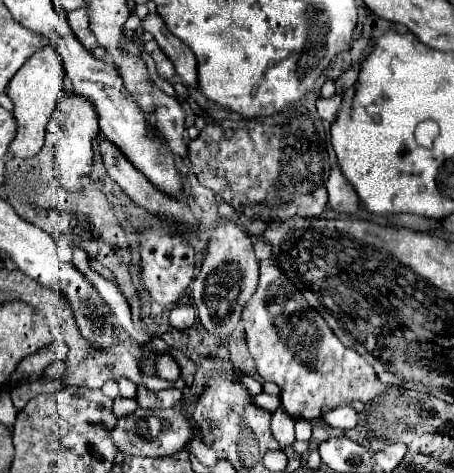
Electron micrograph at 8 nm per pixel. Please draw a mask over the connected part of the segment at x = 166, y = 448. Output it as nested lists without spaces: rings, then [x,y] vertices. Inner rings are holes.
[[[137,409],[133,415],[127,415],[117,421],[117,427],[113,429],[111,437],[123,455],[165,457],[185,449],[185,445],[193,439],[193,425],[177,409]]]

